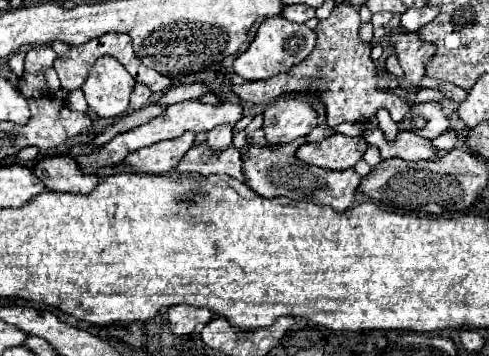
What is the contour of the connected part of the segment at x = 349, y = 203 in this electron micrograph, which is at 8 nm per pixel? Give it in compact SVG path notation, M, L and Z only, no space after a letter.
M259 129L251 135L251 151L247 153L245 161L245 175L247 175L247 185L259 193L261 197L273 199L273 197L289 197L293 201L311 201L315 205L329 205L335 211L347 211L353 207L357 187L361 183L361 175L355 169L347 171L325 171L321 167L313 167L307 163L301 163L295 159L295 149L303 145L305 139L295 139L287 145L279 147L269 147L265 145L265 133Z

